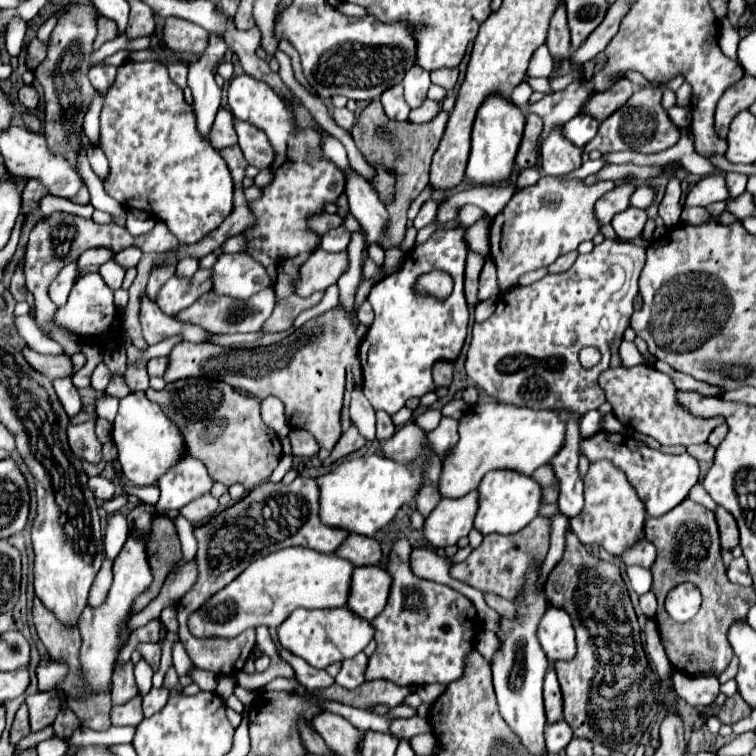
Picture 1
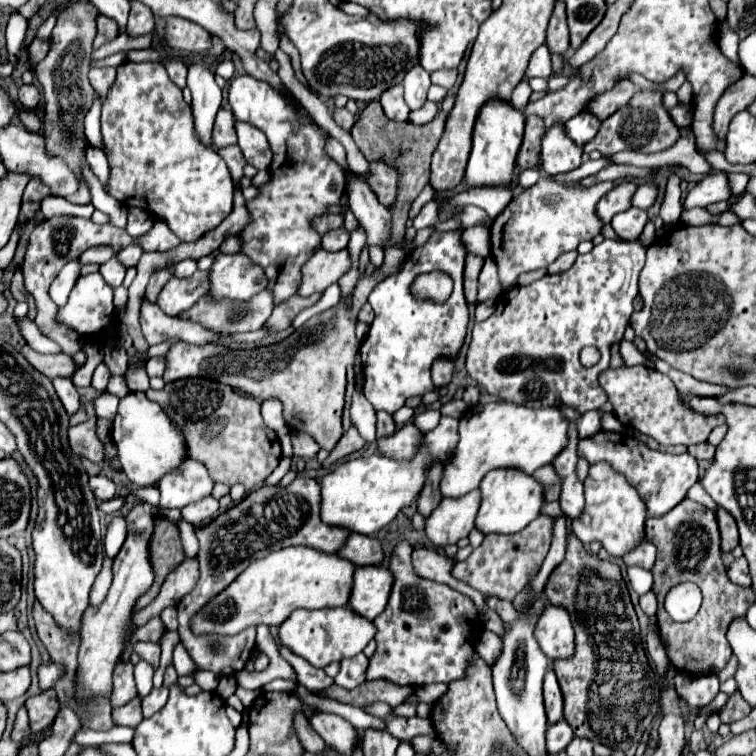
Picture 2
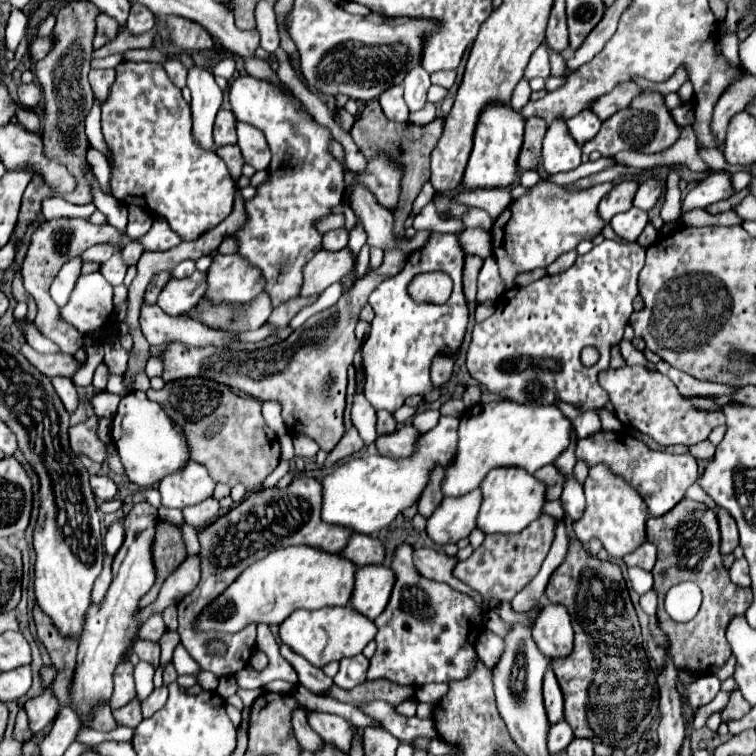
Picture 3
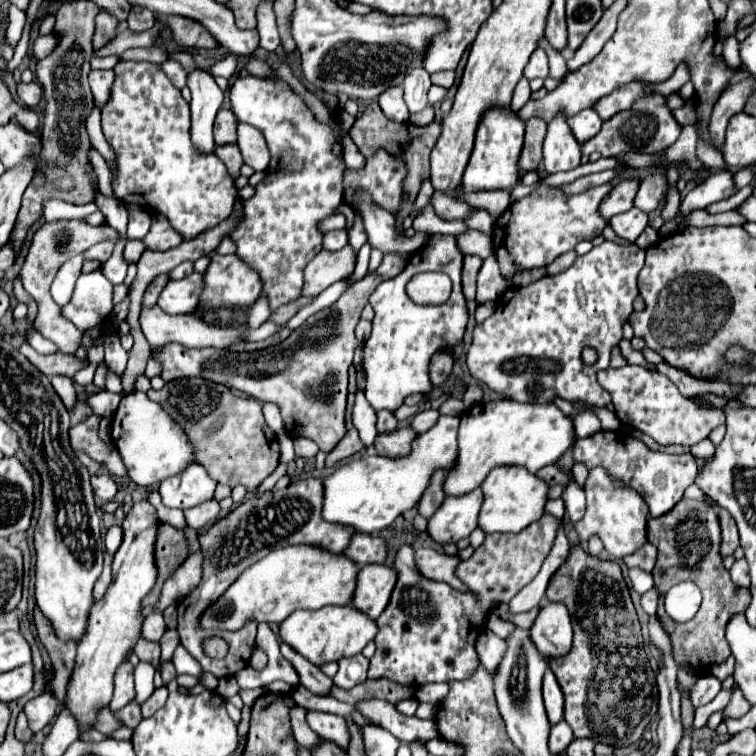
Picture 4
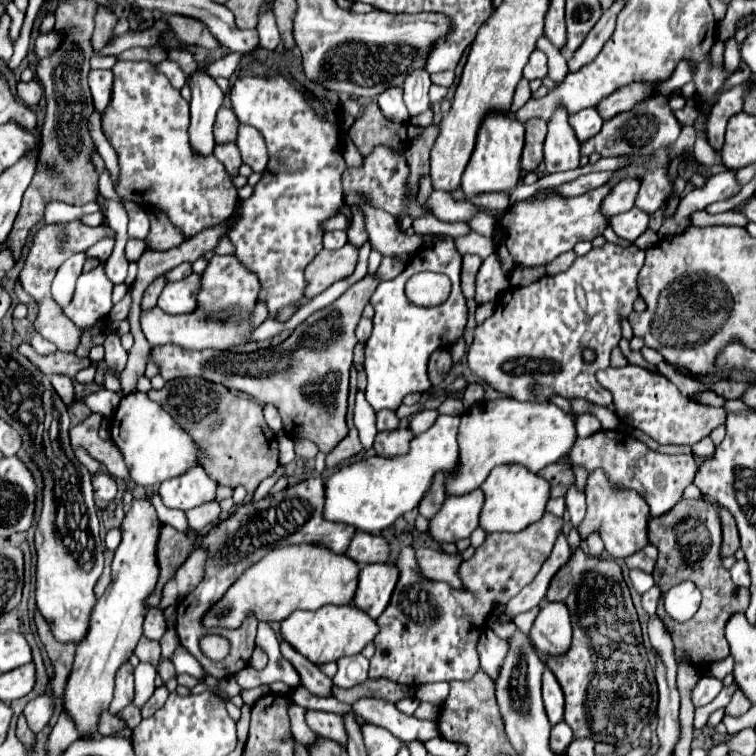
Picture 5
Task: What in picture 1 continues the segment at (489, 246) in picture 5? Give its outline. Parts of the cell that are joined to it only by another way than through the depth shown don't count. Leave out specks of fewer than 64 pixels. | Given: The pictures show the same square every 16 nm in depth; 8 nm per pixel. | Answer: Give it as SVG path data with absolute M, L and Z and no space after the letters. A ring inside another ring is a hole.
M486 218L468 228L468 246L472 252L488 254L488 226Z

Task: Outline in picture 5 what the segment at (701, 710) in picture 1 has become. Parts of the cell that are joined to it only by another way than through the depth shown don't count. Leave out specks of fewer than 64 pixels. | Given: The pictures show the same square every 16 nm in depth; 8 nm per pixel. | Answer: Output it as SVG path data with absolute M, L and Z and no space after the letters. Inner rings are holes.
M739 689L732 696L730 703L724 708L724 712L726 712L726 716L736 716L738 718L738 716L746 714L751 706L750 701L744 696L742 690Z

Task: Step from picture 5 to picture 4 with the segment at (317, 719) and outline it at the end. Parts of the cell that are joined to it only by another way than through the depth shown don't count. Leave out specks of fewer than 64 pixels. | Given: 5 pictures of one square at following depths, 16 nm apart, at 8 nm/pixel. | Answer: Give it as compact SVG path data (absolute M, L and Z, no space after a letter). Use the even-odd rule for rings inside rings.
M308 712L306 714L308 726L326 742L334 742L338 748L348 750L350 744L350 730L348 722L342 716L326 714L326 712Z

